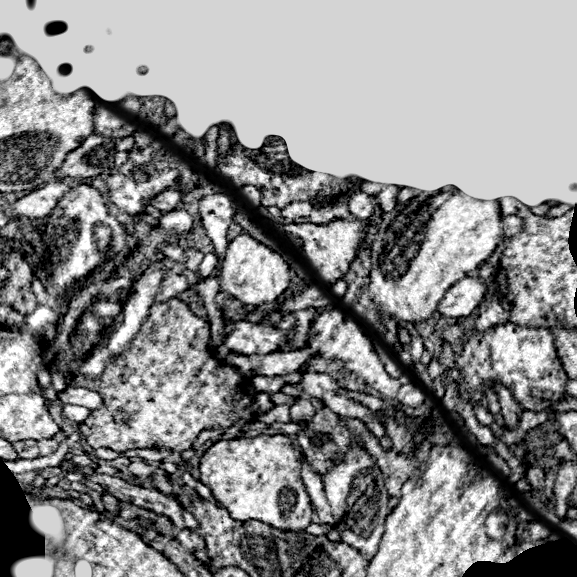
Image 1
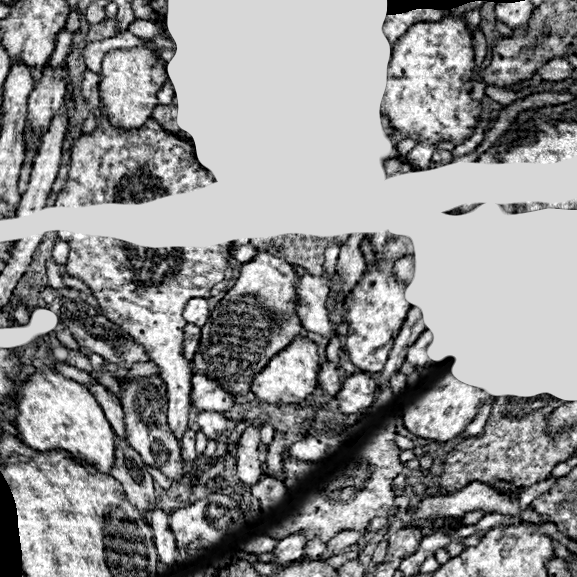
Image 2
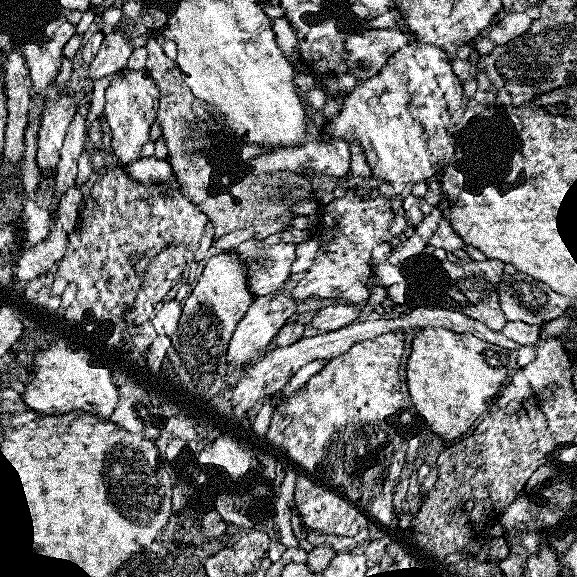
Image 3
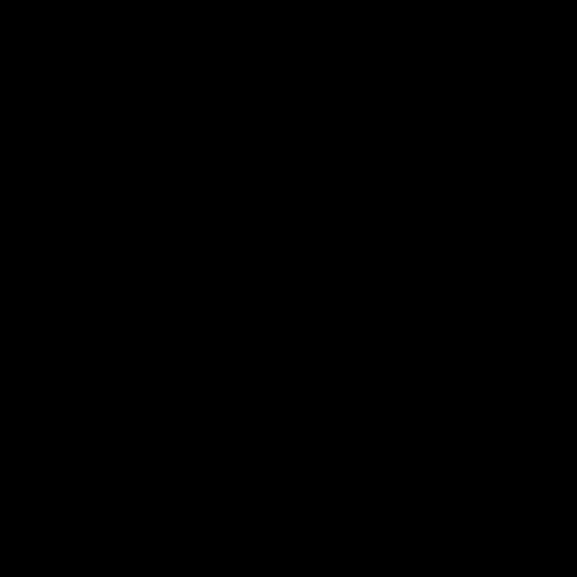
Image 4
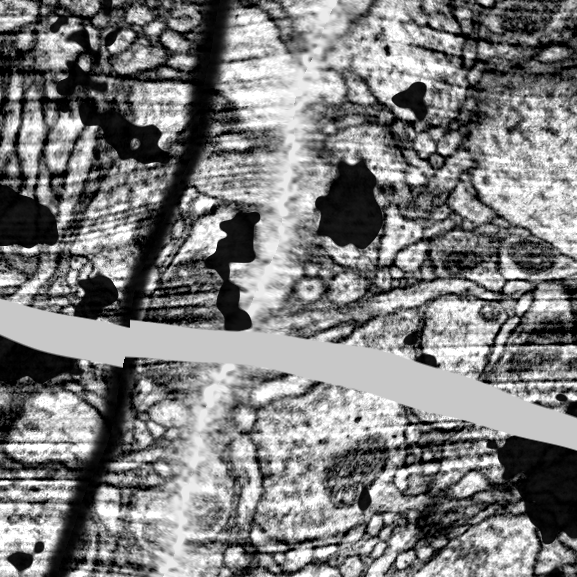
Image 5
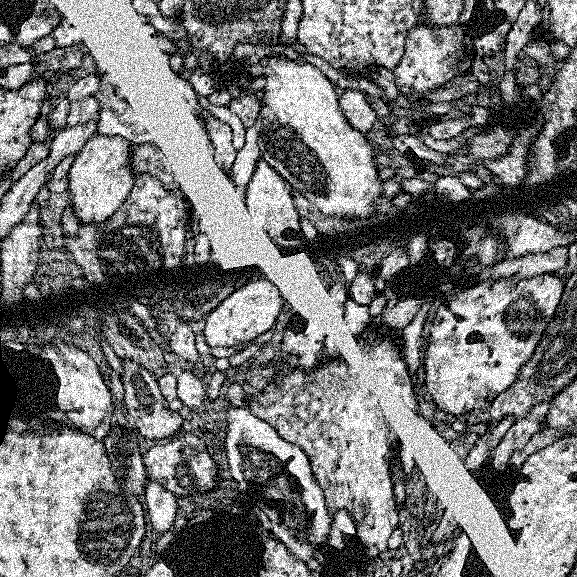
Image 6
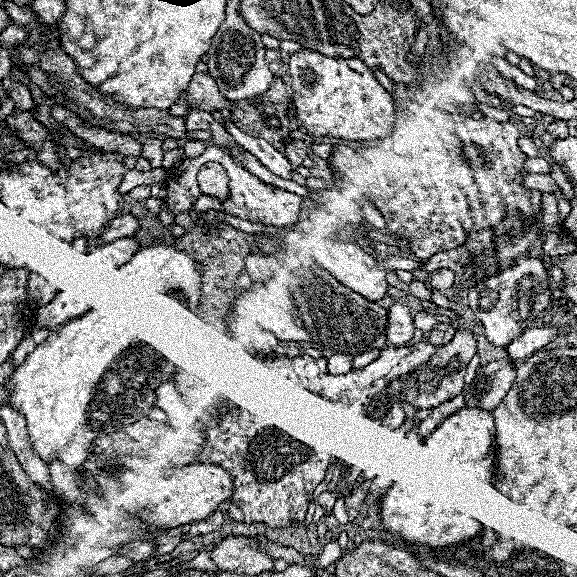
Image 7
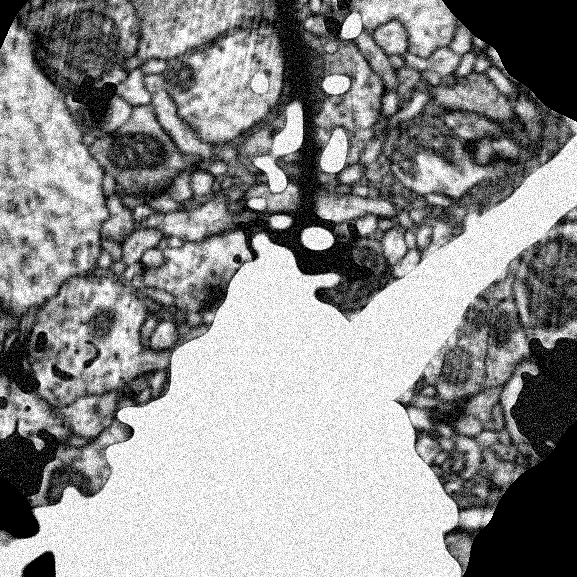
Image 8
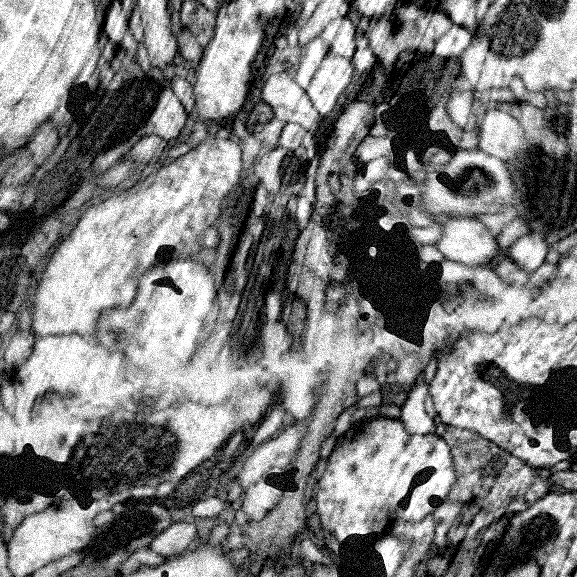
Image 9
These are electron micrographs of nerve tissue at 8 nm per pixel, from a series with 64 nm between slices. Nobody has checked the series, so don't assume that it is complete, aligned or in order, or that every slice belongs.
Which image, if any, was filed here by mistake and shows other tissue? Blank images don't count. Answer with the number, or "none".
9

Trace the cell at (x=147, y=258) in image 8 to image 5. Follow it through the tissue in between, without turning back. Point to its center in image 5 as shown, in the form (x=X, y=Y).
(x=414, y=177)

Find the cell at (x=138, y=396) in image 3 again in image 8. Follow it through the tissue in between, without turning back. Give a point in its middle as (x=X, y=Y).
(x=507, y=346)

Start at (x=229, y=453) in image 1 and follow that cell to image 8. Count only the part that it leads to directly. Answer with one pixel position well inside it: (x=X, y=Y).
(x=228, y=86)

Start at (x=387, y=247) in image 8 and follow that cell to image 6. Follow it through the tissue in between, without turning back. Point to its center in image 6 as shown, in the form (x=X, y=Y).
(x=191, y=391)

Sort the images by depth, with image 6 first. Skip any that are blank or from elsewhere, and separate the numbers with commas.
6, 1, 7, 2, 5, 3, 8

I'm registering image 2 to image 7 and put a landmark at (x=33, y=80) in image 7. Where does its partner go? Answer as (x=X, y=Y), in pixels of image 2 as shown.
(x=563, y=85)

